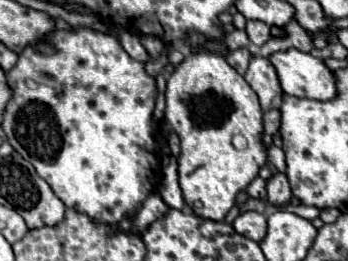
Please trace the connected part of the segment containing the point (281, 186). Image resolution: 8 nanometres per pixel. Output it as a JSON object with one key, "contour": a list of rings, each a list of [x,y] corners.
{"contour":[[[273,173],[273,177],[267,181],[267,197],[271,205],[283,205],[291,199],[291,187],[285,177],[285,173]]]}

